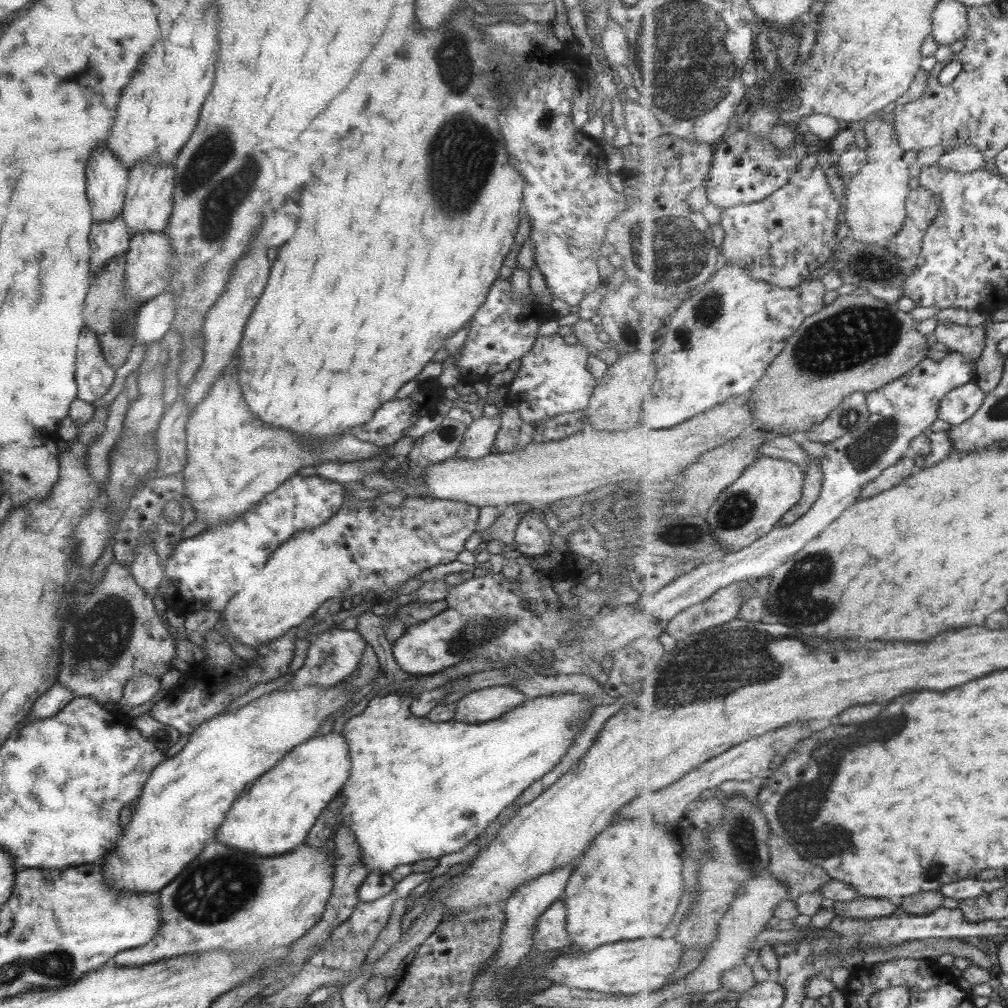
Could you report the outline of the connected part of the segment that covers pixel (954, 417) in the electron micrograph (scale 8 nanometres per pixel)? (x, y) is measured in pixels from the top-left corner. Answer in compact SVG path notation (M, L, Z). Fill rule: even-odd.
M975 381L955 388L941 400L939 419L950 426L959 426L970 420L983 408L988 394L983 392Z

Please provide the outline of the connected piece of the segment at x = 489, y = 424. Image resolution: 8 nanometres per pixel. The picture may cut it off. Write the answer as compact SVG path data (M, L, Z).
M500 400L495 404L498 413L491 418L475 418L468 425L463 433L463 440L457 449L453 458L463 458L463 460L477 460L490 454L489 449L494 444L496 433L500 428L501 408L503 406Z

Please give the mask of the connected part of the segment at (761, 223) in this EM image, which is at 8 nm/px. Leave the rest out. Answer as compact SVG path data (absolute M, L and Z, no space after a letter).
M813 155L807 156L800 162L790 181L766 200L721 209L720 226L724 231L721 244L722 262L747 266L757 280L766 280L787 289L795 288L815 268L823 266L837 248L840 240L835 235L835 228L839 222L844 221L843 203L843 200L835 198L831 184L827 182L827 176L821 170L817 158Z

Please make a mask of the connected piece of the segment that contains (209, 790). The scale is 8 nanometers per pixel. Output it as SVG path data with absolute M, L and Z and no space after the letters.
M343 680L328 687L312 686L296 691L270 691L242 707L219 713L201 722L188 734L187 742L172 757L163 758L150 772L137 804L131 808L131 820L102 858L101 880L107 888L129 892L157 892L169 884L185 864L197 857L207 842L213 840L234 799L259 776L273 768L294 746L315 736L319 726L353 696Z

